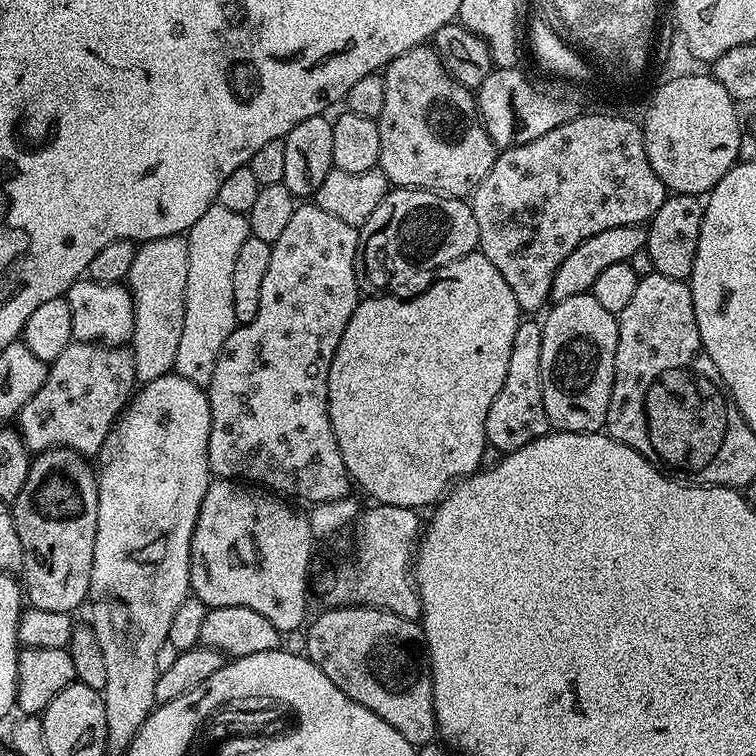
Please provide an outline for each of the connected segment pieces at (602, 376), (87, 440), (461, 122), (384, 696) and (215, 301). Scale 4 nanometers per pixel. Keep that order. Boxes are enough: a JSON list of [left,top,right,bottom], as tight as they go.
[[540,292,620,432],[18,343,137,458],[378,46,498,198],[303,606,437,746],[175,202,250,386]]

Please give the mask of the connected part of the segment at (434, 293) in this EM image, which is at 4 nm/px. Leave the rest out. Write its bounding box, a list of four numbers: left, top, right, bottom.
[328,250,522,510]

